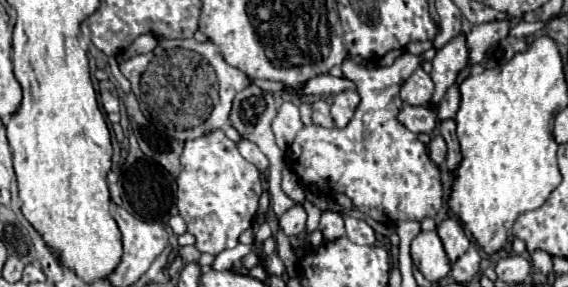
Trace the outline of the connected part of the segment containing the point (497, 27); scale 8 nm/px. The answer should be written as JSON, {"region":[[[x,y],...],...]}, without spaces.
{"region":[[[519,19],[511,21],[491,21],[483,25],[475,25],[467,33],[467,47],[469,47],[469,65],[483,65],[487,51],[497,43],[501,37],[507,37],[509,29],[519,23]]]}

